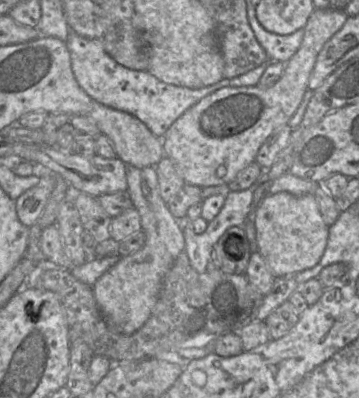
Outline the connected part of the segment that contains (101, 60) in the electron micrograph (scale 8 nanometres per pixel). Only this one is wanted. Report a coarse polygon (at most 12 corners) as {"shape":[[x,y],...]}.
{"shape":[[70,29],[74,77],[158,138],[223,87],[256,86],[269,62],[198,89],[116,62]]}

